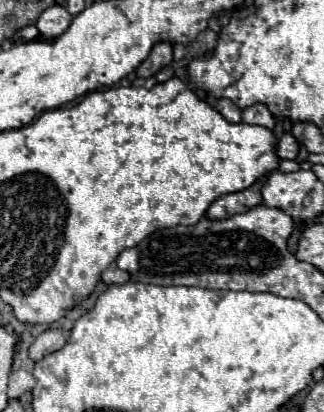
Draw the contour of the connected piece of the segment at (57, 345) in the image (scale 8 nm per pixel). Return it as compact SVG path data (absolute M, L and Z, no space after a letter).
M47 329L45 333L41 333L33 345L29 347L29 357L31 361L41 361L41 357L55 353L57 349L61 349L65 345L65 335L61 329Z

